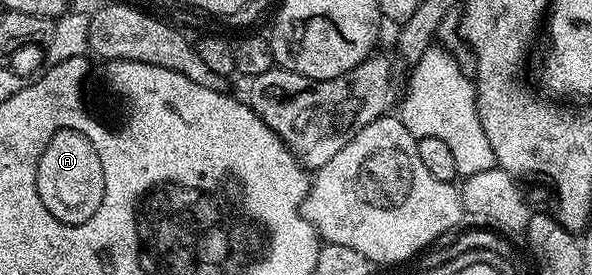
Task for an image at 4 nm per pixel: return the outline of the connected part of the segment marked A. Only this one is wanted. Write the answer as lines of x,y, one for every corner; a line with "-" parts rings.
57,134
57,138
53,138
53,146
49,146
49,150
45,150
44,156
39,156
37,191
39,200
43,200
47,212
51,212
51,216
55,216
55,220
68,226
78,226
91,220
91,216
95,216
95,212
99,212
99,204
103,204
103,192
105,191
103,164
97,159
97,153
91,143
85,142
85,138
80,138
78,134

